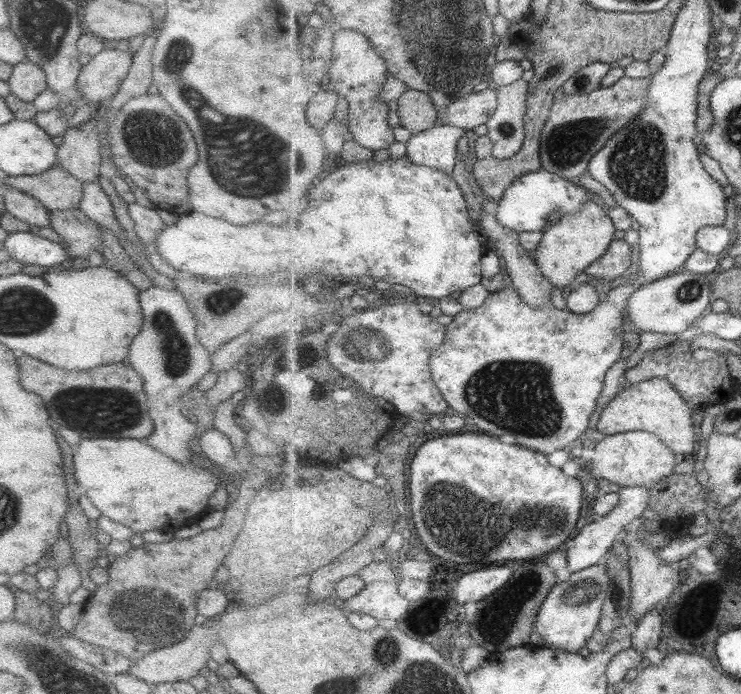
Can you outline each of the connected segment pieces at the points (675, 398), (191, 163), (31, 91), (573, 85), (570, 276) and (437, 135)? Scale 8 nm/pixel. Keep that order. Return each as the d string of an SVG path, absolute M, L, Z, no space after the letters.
M656 377L652 380L631 384L630 388L621 390L603 410L598 420L598 430L606 435L618 435L628 431L645 430L664 440L679 456L695 452L699 441L696 426L690 420L695 411L689 406L684 395L680 393L670 379Z
M146 93L132 98L117 111L107 131L115 164L122 174L142 188L152 203L175 215L193 210L187 177L198 162L199 149L188 124L161 95Z
M29 61L13 66L11 78L7 81L12 93L25 102L33 102L48 84L40 66Z
M596 62L580 70L580 73L568 81L563 88L568 96L573 97L576 94L593 94L603 87L604 80L610 75L610 70L612 70L612 64Z
M590 199L588 203L584 203L584 209L580 213L564 215L557 223L550 223L545 230L542 244L533 255L544 275L554 283L554 286L561 290L566 286L574 289L578 285L576 281L578 274L587 272L590 266L610 250L610 246L616 240L616 232L618 227L610 213L606 212L600 203Z
M438 124L430 130L413 133L405 146L412 162L453 175L458 164L460 140L469 134L465 128Z

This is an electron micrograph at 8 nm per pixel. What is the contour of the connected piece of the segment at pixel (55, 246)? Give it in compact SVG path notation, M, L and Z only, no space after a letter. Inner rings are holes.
M10 232L3 246L11 258L24 265L56 266L69 258L68 251L57 242L28 232Z

